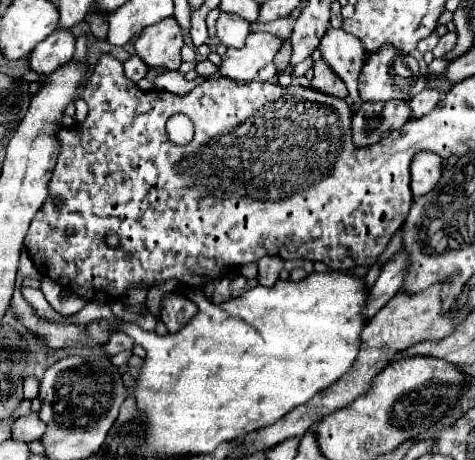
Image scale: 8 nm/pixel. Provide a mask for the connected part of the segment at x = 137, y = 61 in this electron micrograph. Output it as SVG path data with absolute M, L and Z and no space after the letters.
M138 55L130 57L130 59L124 63L124 73L126 73L134 83L138 83L142 77L146 77L148 69L150 69L150 67L148 67Z

